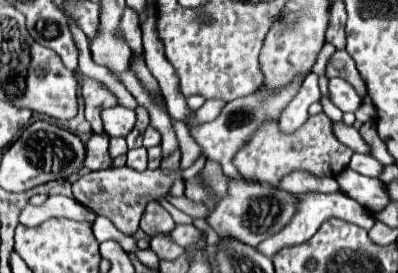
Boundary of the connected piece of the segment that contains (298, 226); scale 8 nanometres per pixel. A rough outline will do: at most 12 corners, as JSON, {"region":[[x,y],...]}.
{"region":[[295,193],[297,215],[257,245],[265,257],[305,243],[323,221],[371,229],[371,211],[339,193]]}

